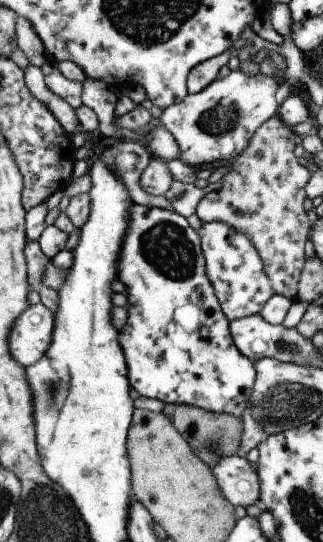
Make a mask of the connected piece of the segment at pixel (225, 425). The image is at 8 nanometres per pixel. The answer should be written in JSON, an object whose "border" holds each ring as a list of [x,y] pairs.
{"border":[[[165,405],[165,412],[171,413],[176,429],[185,437],[191,450],[210,468],[213,468],[219,459],[227,456],[238,456],[243,434],[243,418],[225,413],[209,412],[205,408],[196,406]]]}

